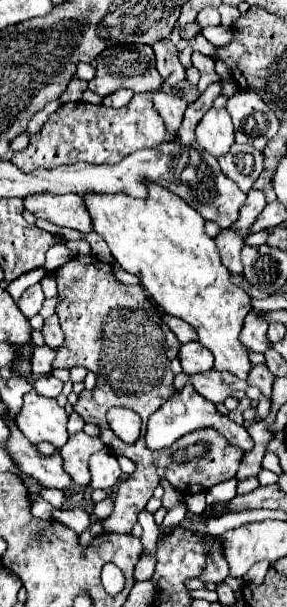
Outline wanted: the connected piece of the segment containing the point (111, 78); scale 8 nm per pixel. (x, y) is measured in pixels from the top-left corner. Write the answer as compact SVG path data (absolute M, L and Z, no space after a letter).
M116 45L108 47L96 57L96 77L88 81L88 89L100 97L106 97L118 89L132 89L134 93L158 91L162 77L156 71L156 55L150 45Z

